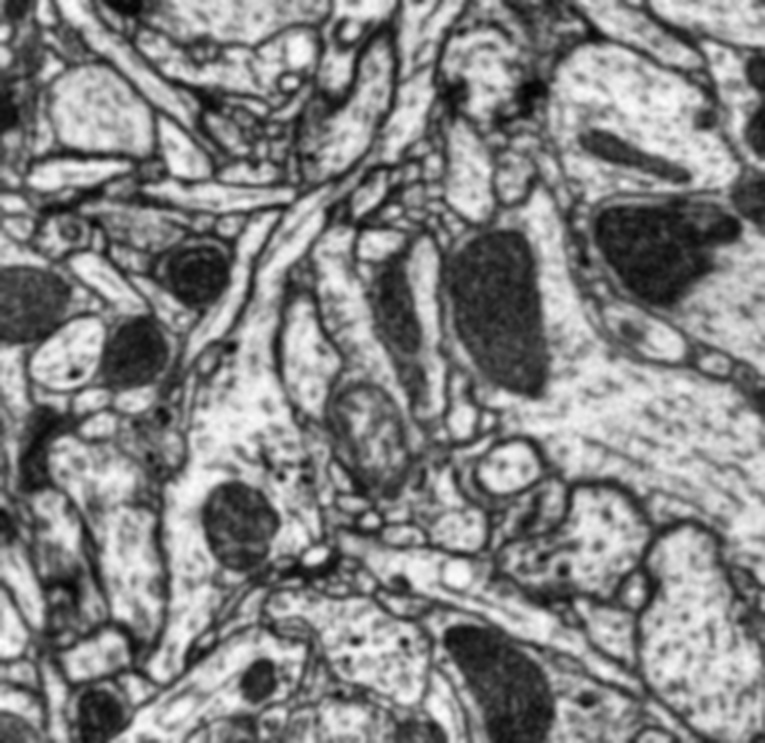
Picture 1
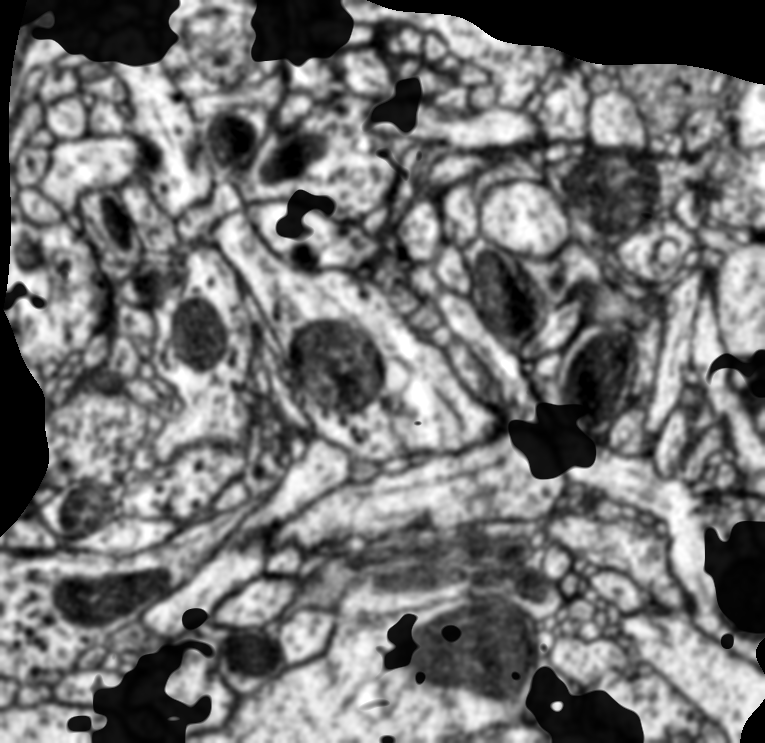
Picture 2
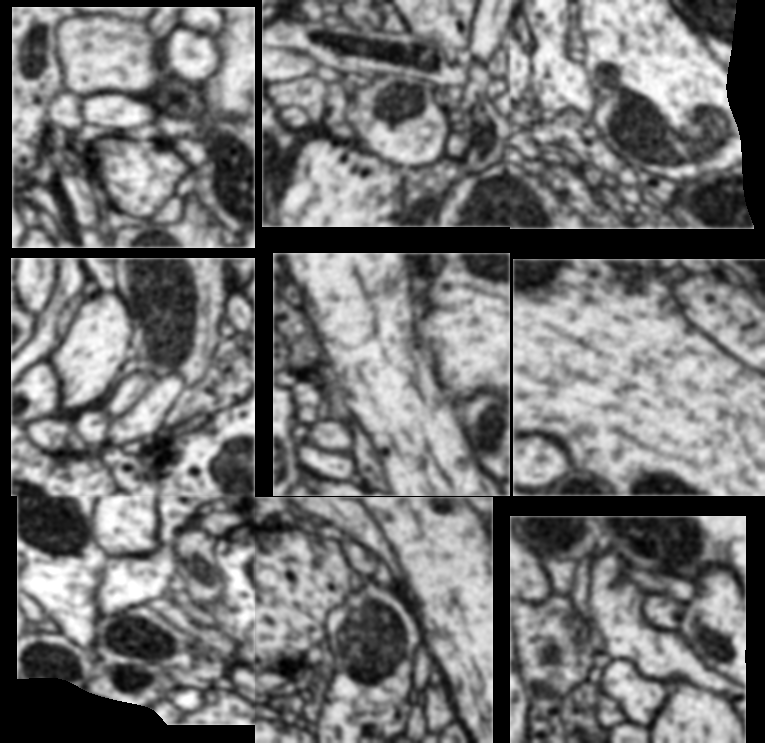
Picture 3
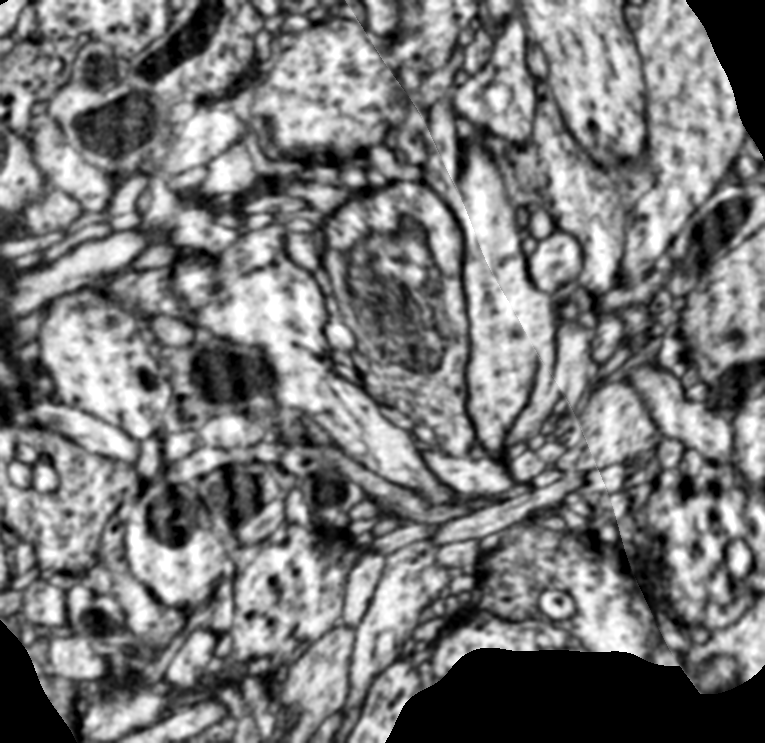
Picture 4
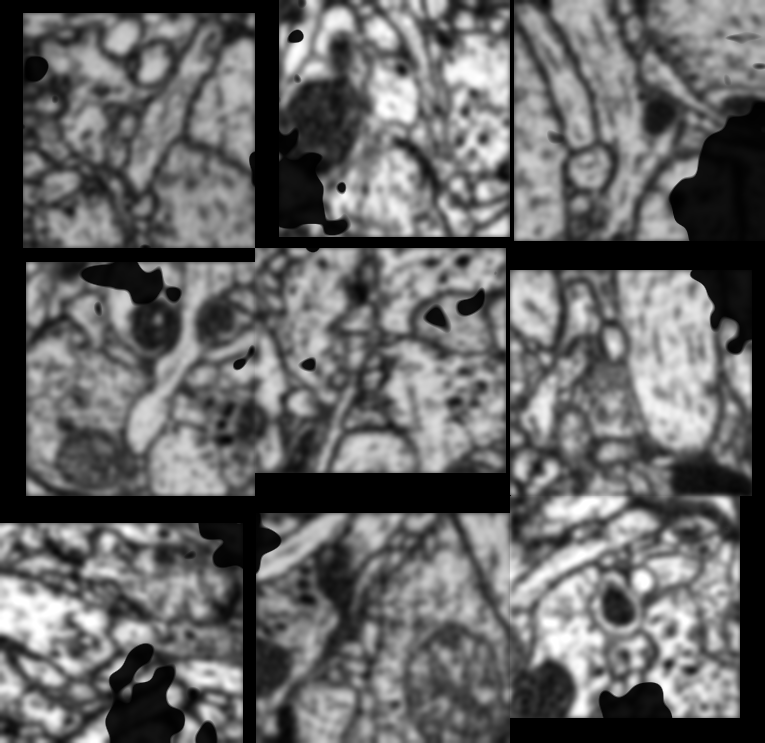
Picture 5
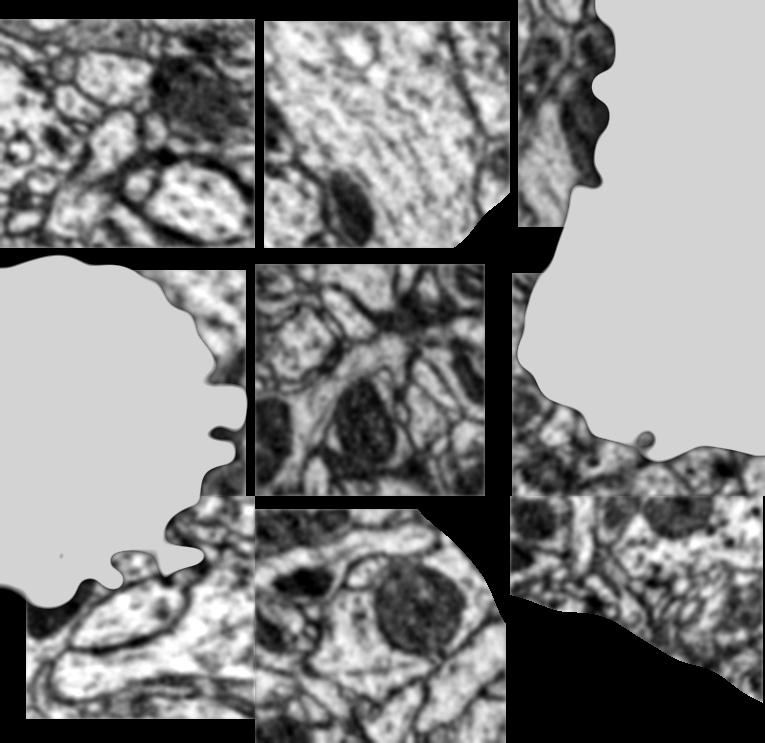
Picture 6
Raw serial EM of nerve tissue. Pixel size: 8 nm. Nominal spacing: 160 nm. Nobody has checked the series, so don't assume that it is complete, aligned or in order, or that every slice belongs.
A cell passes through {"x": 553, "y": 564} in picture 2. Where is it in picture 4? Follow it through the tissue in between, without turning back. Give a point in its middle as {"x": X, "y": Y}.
{"x": 569, "y": 387}

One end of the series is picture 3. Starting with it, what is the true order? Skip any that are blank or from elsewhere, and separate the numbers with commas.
3, 6, 2, 1, 4, 5

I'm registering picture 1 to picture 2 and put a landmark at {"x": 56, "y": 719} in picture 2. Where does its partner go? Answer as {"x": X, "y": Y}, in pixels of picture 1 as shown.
{"x": 675, "y": 676}

